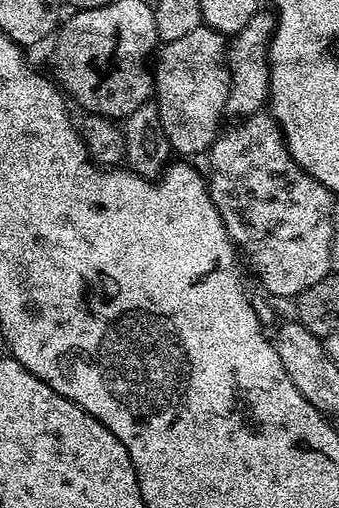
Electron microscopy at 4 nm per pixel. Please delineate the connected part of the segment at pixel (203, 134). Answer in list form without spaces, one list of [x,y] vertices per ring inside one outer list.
[[[200,26],[191,34],[183,38],[162,43],[159,48],[159,55],[155,60],[155,103],[159,110],[159,118],[163,118],[163,130],[167,130],[169,147],[178,157],[193,158],[208,153],[212,148],[214,140],[222,131],[221,116],[226,115],[225,103],[228,98],[228,90],[231,87],[229,75],[231,69],[225,64],[226,37],[214,28]]]

